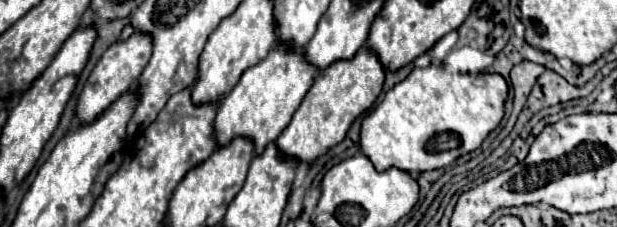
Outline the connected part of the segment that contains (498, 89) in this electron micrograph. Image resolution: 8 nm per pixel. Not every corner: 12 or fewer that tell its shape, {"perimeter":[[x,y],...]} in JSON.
{"perimeter":[[415,67],[361,125],[377,171],[481,147],[507,81]]}

